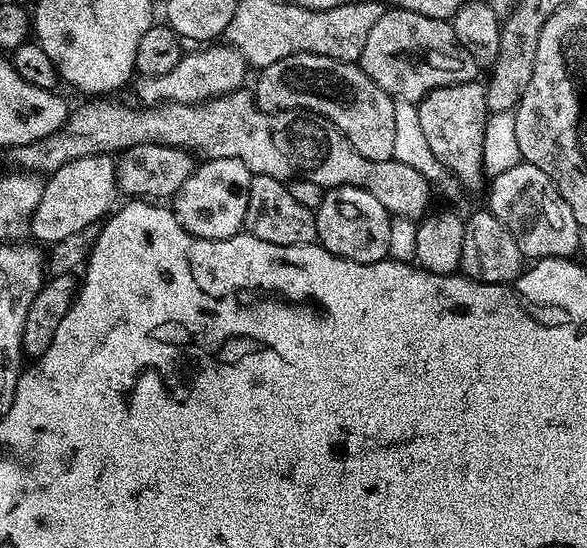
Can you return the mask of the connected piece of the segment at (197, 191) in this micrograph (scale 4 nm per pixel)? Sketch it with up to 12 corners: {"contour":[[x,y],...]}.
{"contour":[[197,165],[172,199],[178,223],[224,240],[245,227],[251,173]]}

